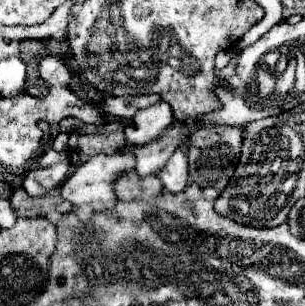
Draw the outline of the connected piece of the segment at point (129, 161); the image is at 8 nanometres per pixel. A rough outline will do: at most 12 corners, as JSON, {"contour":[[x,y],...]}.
{"contour":[[131,153],[95,155],[61,185],[75,207],[111,213]]}

